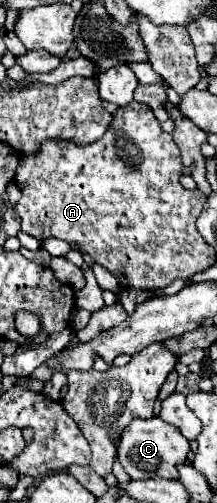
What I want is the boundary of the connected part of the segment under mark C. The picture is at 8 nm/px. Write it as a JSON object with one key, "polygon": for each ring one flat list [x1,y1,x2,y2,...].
{"polygon":[[150,418,150,420,134,420,122,434,122,446,118,450,118,460,124,466,126,474,134,480,144,478,178,478,176,466,186,462,186,456,190,452,190,442,170,424,166,424,162,418]]}

